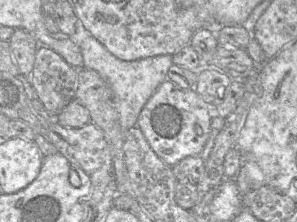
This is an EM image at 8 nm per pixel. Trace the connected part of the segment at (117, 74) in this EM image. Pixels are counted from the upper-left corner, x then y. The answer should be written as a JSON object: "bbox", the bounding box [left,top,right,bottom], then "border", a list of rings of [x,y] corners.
{"bbox":[80,35,174,130],"border":[[[90,35],[80,45],[84,68],[92,69],[107,82],[113,93],[115,108],[119,115],[121,126],[125,130],[137,126],[138,117],[148,100],[167,80],[169,68],[174,64],[171,55],[158,55],[135,61],[124,61],[107,50],[93,35]]]}

